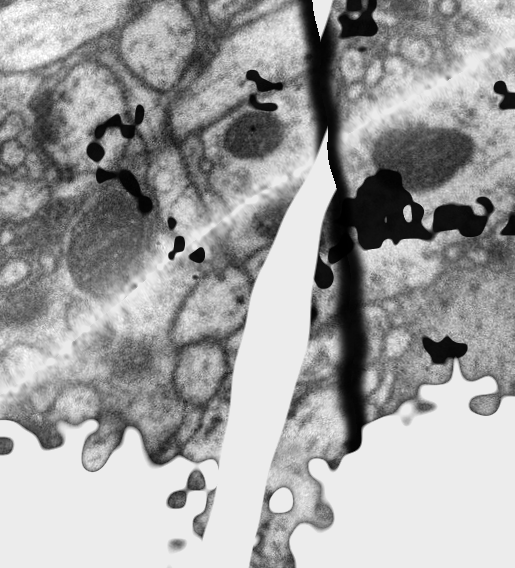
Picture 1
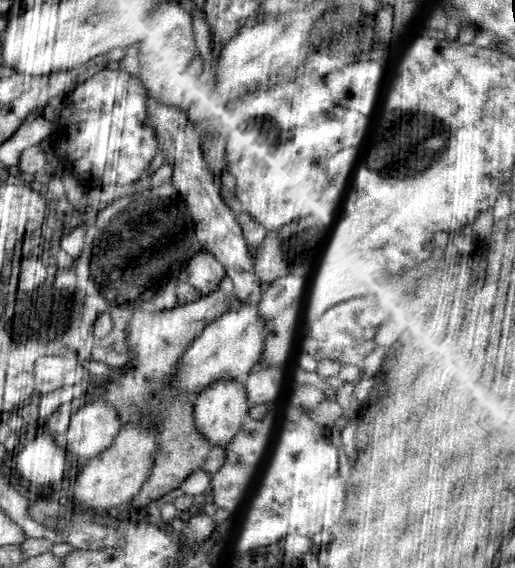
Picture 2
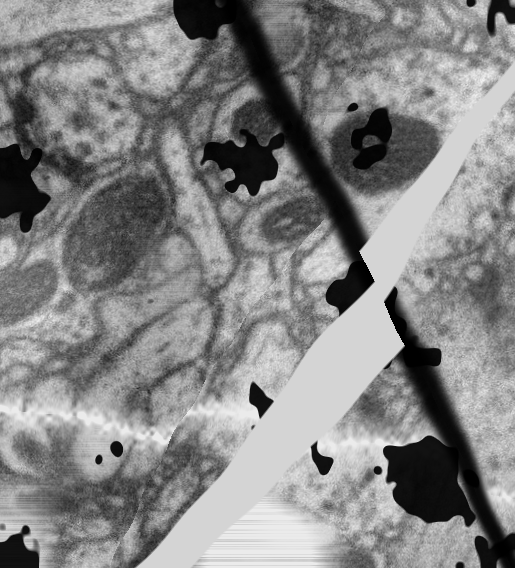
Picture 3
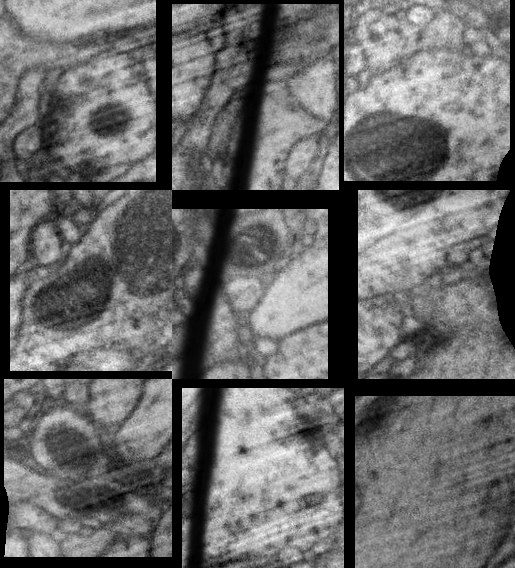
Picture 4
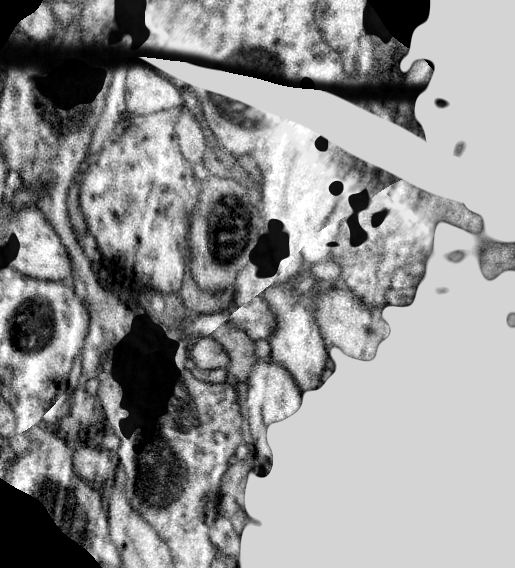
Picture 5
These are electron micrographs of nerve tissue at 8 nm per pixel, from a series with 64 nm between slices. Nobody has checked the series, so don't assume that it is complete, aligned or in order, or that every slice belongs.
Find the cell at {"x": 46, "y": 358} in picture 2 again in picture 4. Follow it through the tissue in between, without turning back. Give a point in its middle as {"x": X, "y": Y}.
{"x": 108, "y": 362}

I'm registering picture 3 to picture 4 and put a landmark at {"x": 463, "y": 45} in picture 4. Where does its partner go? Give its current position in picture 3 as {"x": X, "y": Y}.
{"x": 455, "y": 46}

